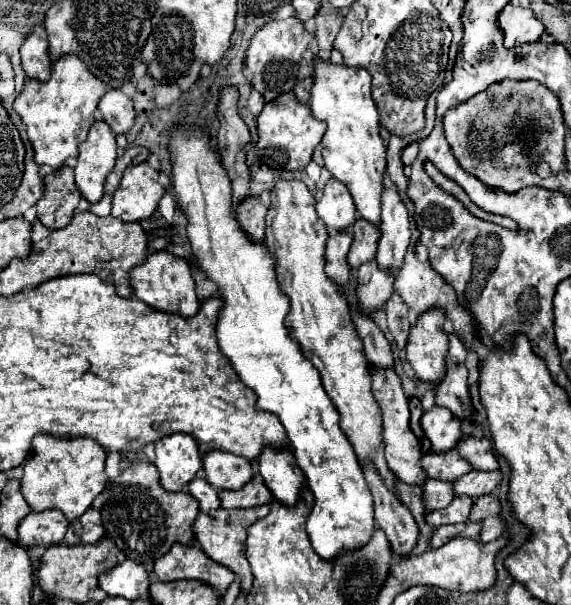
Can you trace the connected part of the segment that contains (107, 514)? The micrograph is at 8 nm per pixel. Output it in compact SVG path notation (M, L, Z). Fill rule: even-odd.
M134 463L130 465L116 481L110 481L104 489L104 507L102 521L106 527L106 535L116 543L116 547L132 561L150 567L154 559L162 557L170 551L174 543L194 545L192 525L202 509L202 513L214 513L220 509L218 491L202 477L196 477L188 483L190 495L178 491L170 493L162 489L158 471L152 463ZM196 499L200 505L196 505Z

